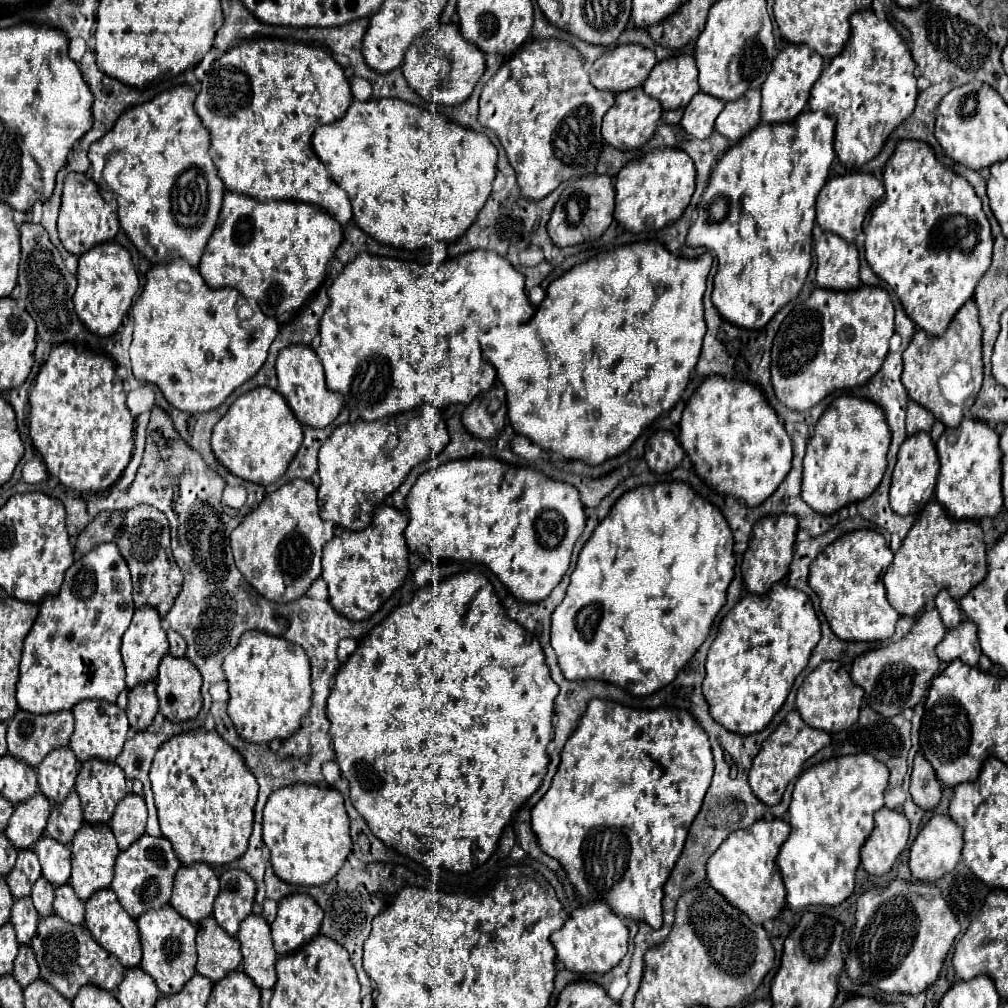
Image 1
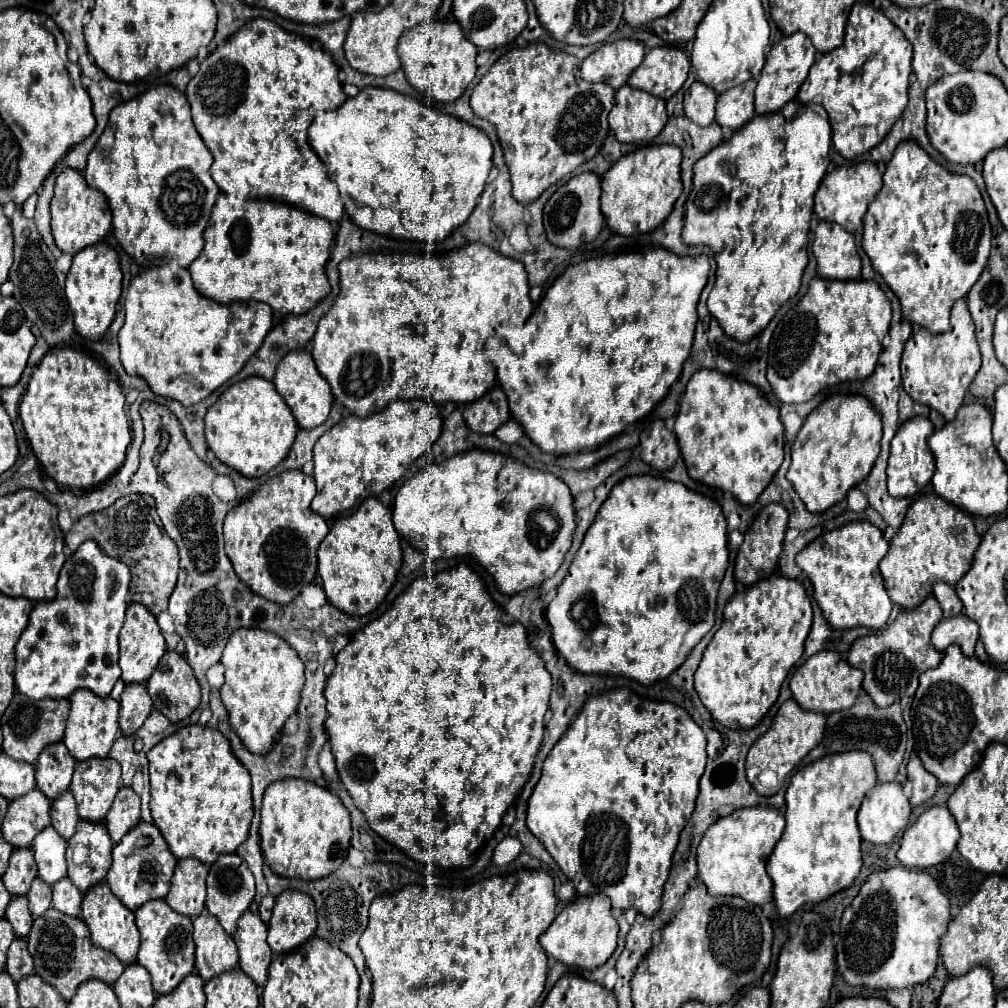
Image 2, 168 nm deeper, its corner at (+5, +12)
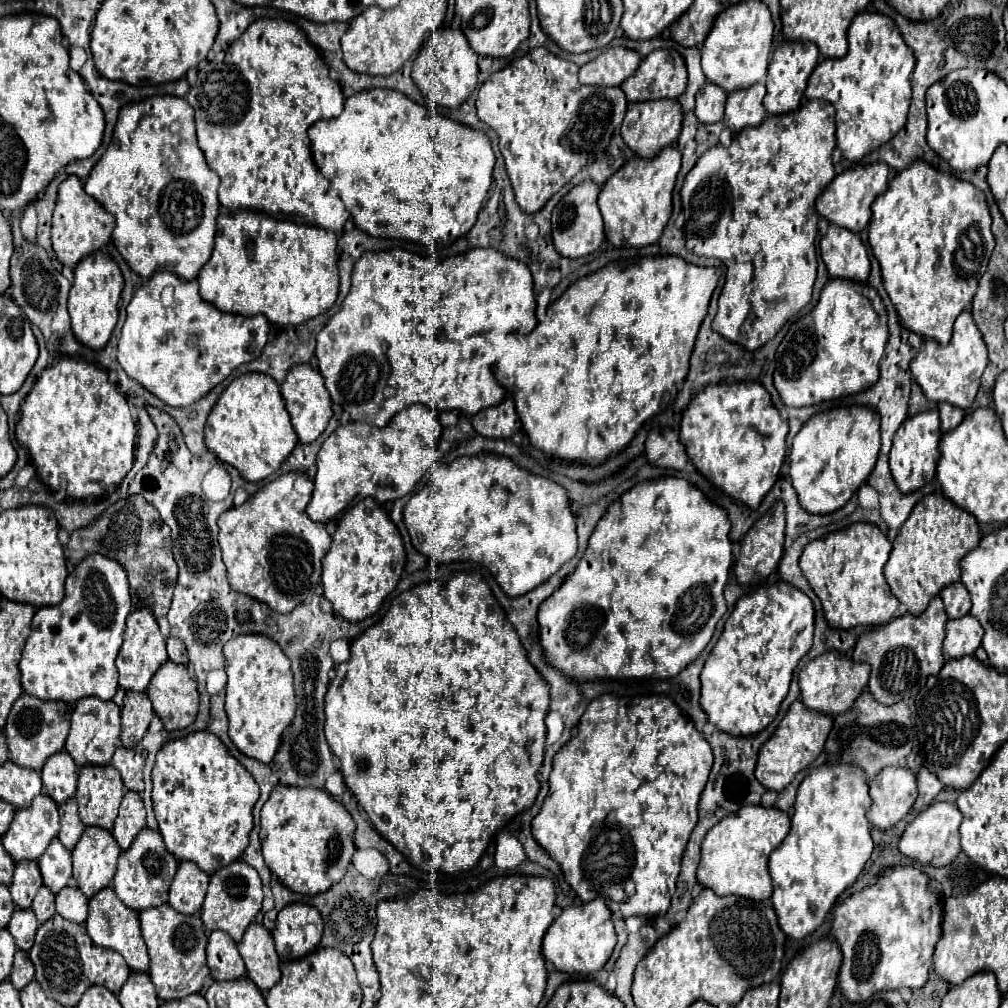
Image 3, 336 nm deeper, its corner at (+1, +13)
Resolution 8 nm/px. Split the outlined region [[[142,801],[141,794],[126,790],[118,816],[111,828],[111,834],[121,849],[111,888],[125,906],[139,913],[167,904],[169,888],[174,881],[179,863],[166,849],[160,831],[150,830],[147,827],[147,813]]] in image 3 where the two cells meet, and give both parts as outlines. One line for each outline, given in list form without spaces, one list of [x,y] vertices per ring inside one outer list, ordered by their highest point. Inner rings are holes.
[[[126,790],[122,797],[118,816],[111,828],[111,834],[121,851],[128,850],[139,832],[147,827],[147,813],[142,801],[141,794],[133,791]]]
[[[145,827],[132,841],[128,850],[121,851],[111,888],[125,906],[136,912],[162,906],[168,902],[169,888],[174,881],[178,863],[179,861],[166,849],[160,831]]]

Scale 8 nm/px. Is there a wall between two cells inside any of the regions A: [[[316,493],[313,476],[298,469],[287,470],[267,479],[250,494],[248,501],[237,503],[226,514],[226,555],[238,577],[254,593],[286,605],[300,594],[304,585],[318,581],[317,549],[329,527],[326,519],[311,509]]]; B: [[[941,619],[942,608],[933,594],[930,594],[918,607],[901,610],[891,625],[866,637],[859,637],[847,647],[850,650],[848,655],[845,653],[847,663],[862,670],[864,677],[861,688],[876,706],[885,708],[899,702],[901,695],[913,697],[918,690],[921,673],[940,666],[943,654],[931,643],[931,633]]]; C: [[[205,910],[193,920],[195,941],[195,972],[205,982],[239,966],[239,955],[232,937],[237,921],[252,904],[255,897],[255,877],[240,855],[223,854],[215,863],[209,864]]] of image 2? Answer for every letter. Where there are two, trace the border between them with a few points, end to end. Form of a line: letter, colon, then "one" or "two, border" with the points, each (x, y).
A: one
B: one
C: two, border (205, 910), (218, 922), (231, 935)

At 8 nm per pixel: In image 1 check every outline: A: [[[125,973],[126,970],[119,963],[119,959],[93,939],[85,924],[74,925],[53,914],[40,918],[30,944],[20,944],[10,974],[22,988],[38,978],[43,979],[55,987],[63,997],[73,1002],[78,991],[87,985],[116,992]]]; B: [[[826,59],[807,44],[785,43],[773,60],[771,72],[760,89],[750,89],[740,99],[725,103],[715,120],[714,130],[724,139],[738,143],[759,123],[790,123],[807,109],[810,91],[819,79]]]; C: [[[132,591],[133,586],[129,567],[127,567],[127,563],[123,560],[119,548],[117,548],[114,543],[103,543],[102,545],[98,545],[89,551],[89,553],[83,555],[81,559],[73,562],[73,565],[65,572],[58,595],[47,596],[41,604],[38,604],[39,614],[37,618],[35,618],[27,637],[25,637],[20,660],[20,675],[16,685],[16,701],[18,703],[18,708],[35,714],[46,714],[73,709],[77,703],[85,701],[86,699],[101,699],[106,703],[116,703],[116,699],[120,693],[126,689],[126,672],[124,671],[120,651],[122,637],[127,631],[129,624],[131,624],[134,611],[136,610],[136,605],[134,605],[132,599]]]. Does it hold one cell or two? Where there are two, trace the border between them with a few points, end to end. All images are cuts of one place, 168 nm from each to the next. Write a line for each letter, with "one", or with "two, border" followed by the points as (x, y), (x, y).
A: two, border (30, 944), (38, 964), (40, 977)
B: two, border (760, 89), (761, 102), (759, 114), (762, 121)
C: one

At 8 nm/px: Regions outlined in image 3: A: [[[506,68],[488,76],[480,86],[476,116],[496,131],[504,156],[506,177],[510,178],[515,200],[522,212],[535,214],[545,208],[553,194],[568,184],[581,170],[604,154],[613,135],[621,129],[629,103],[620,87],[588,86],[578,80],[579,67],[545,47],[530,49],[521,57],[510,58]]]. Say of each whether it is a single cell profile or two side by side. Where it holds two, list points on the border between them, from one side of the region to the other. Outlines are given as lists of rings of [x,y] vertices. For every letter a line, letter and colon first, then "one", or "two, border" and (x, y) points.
A: one

